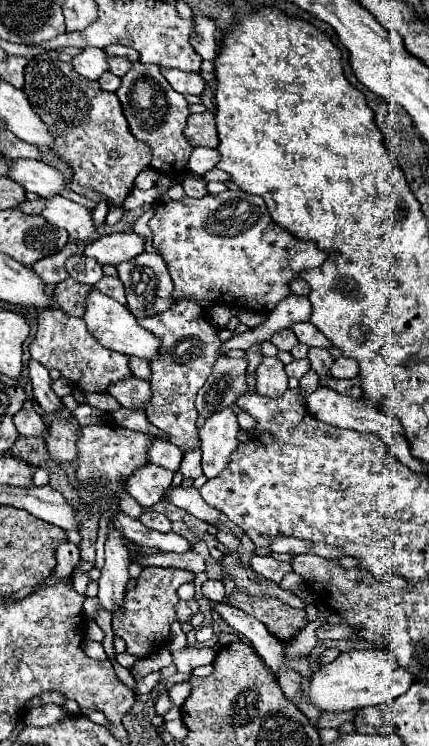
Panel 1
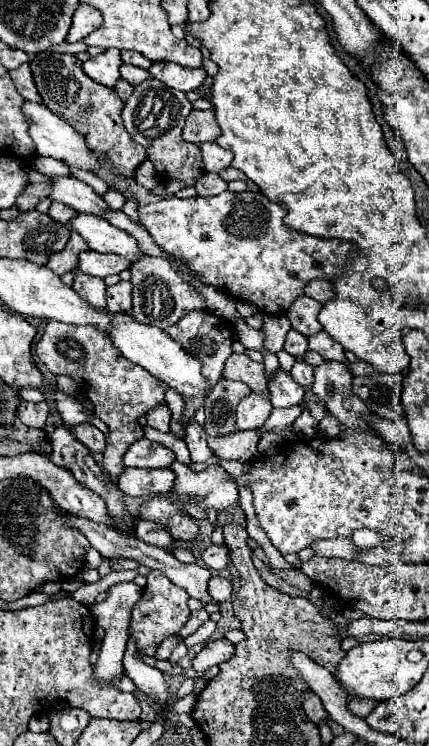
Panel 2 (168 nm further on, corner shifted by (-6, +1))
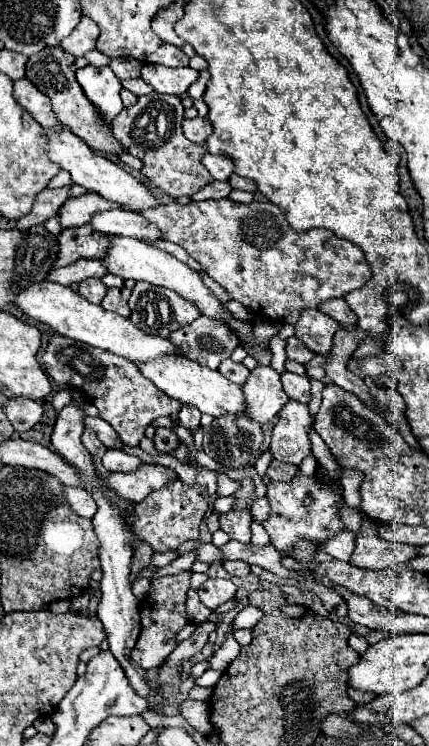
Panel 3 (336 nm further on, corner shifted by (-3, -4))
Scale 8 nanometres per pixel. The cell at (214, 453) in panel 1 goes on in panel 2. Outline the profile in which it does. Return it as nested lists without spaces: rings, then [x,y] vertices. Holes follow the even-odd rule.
[[[250,392],[236,410],[236,426],[238,430],[254,430],[262,428],[272,412],[270,394],[256,394]]]

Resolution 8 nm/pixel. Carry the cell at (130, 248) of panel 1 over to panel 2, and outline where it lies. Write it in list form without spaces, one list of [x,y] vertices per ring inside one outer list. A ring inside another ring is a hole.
[[[90,250],[90,252],[80,254],[76,270],[82,274],[106,278],[110,274],[120,274],[126,268],[128,268],[128,264],[124,264],[124,260],[120,260],[120,256],[104,256],[100,252]]]

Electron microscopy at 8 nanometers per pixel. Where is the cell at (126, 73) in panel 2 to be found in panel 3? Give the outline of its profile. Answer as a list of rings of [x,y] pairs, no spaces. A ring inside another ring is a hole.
[[[129,79],[129,81],[123,81],[123,87],[125,89],[129,89],[133,95],[149,95],[153,89],[151,89],[151,85],[147,85],[143,79]]]

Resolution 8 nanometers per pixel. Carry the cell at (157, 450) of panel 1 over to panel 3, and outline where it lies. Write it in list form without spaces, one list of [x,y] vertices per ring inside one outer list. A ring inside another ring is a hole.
[[[107,449],[107,453],[103,455],[103,467],[111,473],[133,473],[141,465],[143,461],[137,455],[121,449]]]

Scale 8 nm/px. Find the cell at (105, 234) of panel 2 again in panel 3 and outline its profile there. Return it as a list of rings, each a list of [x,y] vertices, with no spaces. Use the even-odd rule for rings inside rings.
[[[109,237],[109,243],[111,243],[111,245],[109,245],[109,249],[107,249],[105,257],[103,257],[103,263],[107,265],[109,273],[119,275],[119,277],[123,277],[123,279],[147,281],[147,283],[151,283],[151,285],[161,285],[161,287],[173,289],[173,291],[177,291],[181,297],[193,301],[193,303],[201,309],[203,315],[225,321],[225,323],[231,327],[231,331],[235,331],[235,333],[239,335],[239,339],[241,339],[243,343],[249,343],[249,341],[251,341],[251,325],[247,325],[247,323],[237,321],[235,317],[231,317],[231,315],[223,309],[223,303],[221,303],[219,299],[215,299],[215,297],[209,293],[209,289],[203,285],[203,281],[201,281],[201,277],[199,277],[197,271],[189,269],[185,263],[181,263],[181,261],[175,259],[173,255],[169,255],[169,253],[165,253],[165,251],[153,247],[153,245],[147,245],[147,243],[143,243],[143,241],[137,241],[137,239],[133,239],[133,237]]]

